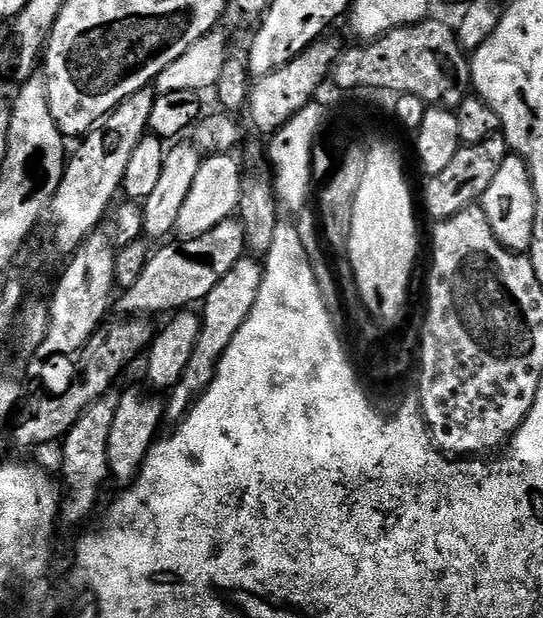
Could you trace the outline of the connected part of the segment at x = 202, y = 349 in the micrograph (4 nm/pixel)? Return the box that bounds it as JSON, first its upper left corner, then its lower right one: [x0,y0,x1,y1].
[165,257,263,421]

